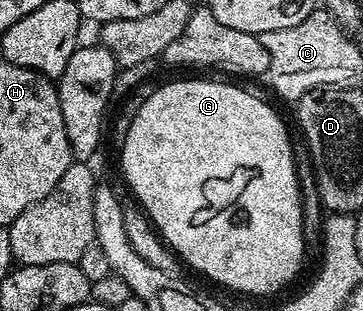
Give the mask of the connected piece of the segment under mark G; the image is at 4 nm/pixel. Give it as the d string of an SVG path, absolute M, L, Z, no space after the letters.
M184 78L181 82L168 82L160 86L140 107L124 134L124 147L120 150L120 170L128 181L134 197L148 213L156 230L168 241L168 246L184 262L189 262L200 274L205 274L220 286L241 290L244 294L272 294L280 290L300 270L304 262L304 210L300 207L300 182L296 179L296 162L292 159L292 142L284 122L259 98L240 86L228 82L207 82L204 78Z

